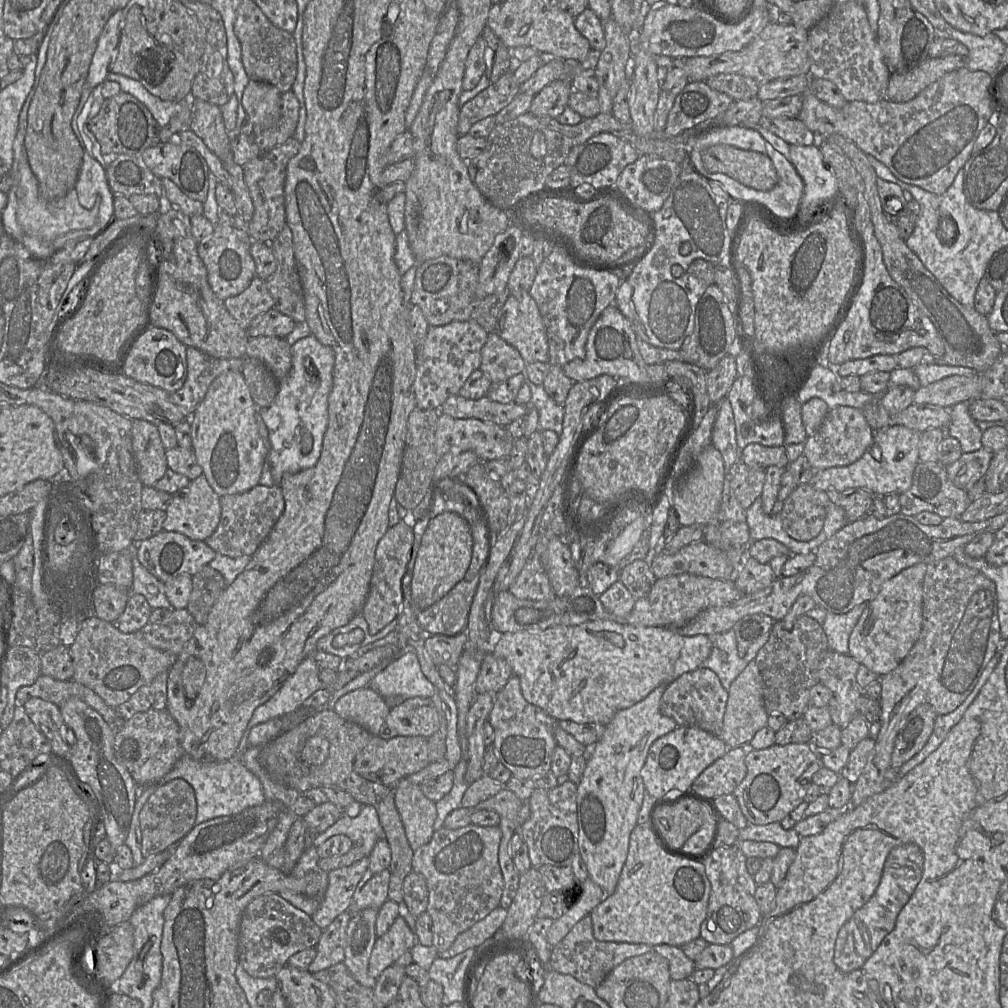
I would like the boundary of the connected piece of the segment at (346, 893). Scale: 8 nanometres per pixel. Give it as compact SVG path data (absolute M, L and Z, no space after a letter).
M364 857L350 866L328 872L328 886L320 904L311 918L322 930L349 909L355 889L369 869L369 859Z

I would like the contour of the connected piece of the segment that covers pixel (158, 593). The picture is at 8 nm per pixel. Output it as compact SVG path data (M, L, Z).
M138 544L131 545L133 582L131 593L145 597L152 609L173 609L168 601L164 583L153 576L139 561L137 557Z

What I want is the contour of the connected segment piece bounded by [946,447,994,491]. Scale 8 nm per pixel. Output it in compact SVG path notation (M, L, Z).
M984 447L975 452L963 453L958 460L946 466L947 475L956 487L967 491L985 476L993 455Z

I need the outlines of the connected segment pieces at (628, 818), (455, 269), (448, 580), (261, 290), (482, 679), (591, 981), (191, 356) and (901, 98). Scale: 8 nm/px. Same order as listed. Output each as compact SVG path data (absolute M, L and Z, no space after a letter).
M658 686L640 702L618 711L611 722L605 726L601 739L593 747L586 747L591 749L591 756L586 762L581 781L577 785L578 845L589 877L604 890L606 897L616 889L627 859L631 832L638 824L637 817L646 792L641 770L649 749L655 740L678 727L675 720L663 715L660 711L660 700L666 686Z
M449 256L418 262L410 306L418 306L429 326L443 326L453 321L476 322L488 333L496 332L502 308L508 299L508 289L501 293L477 298L480 264Z
M443 512L429 521L416 557L411 582L412 605L424 610L443 598L464 579L473 551L473 538L468 522L454 512Z
M254 277L243 292L226 298L224 305L238 324L247 330L256 316L274 307L274 300L268 291L266 281Z
M492 652L485 654L475 683L476 695L498 693L513 675L510 665Z
M586 915L573 926L557 945L552 947L549 964L556 972L571 975L579 982L595 989L624 960L652 950L652 946L648 944L596 940L593 935L592 919L590 915Z
M187 347L186 360L185 383L179 390L170 394L170 399L190 419L213 380L226 371L242 372L244 358L218 359L194 347Z
M947 55L928 58L907 72L890 74L886 98L895 103L908 102L945 74L965 67L966 57Z

